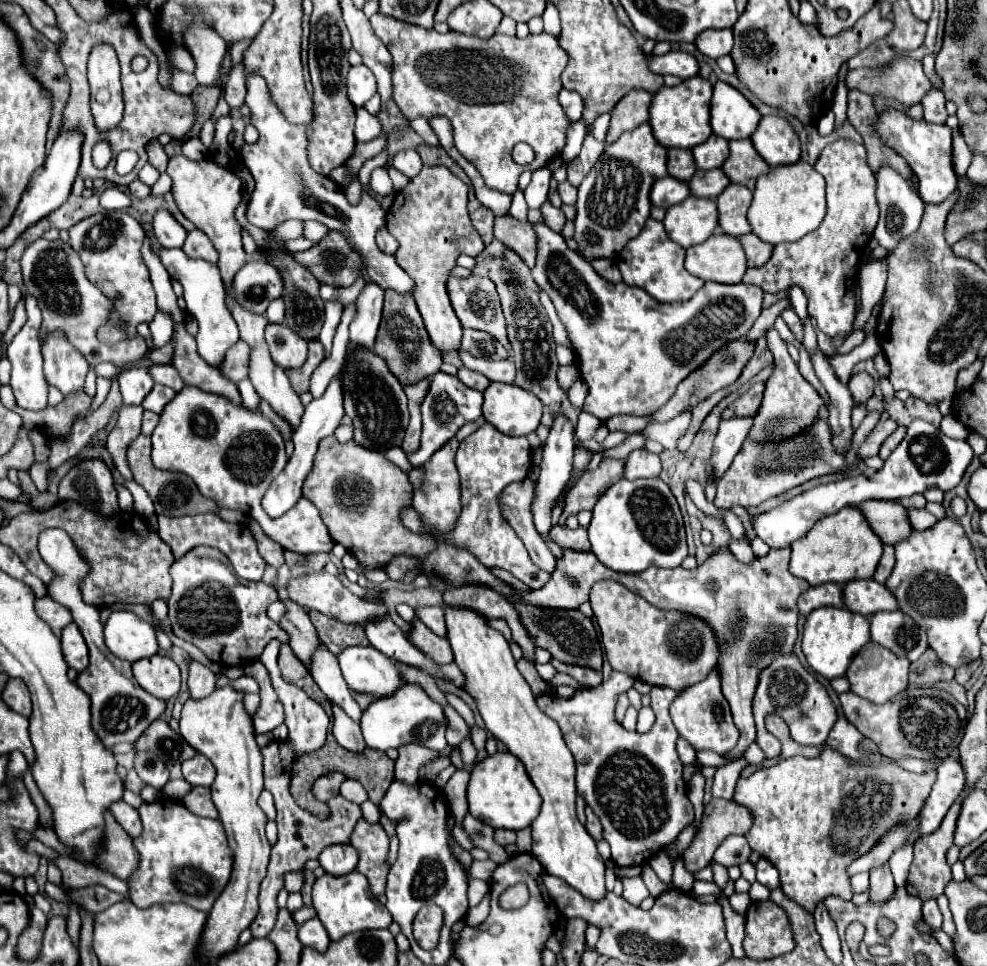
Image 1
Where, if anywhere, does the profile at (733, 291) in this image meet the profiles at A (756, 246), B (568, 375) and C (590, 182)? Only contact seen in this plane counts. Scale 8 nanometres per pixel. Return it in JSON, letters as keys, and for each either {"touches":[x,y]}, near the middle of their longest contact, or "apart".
{"A":"apart","B":{"touches":[578,370]},"C":{"touches":[583,257]}}

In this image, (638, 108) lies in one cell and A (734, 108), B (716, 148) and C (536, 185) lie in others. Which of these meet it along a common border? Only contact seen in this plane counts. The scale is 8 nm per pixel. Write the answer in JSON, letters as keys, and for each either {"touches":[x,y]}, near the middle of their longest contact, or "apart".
{"A":"apart","B":"apart","C":"apart"}

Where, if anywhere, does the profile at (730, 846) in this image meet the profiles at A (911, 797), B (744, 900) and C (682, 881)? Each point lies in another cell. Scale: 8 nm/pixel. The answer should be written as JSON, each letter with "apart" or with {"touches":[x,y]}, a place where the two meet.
{"A":{"touches":[748,843]},"B":"apart","C":"apart"}

